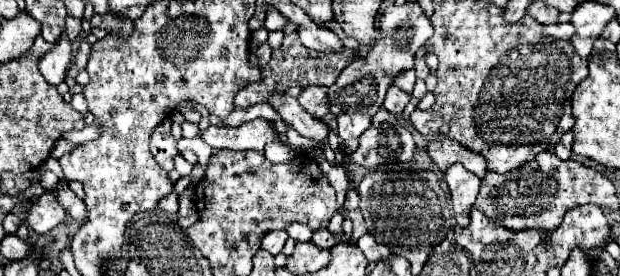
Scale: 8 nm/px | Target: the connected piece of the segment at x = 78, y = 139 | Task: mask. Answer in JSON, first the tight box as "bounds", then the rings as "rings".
{"bounds":[63,123,99,145],"rings":[[[93,123],[93,125],[85,125],[81,131],[63,133],[63,139],[67,139],[73,145],[83,145],[83,143],[89,143],[93,137],[97,139],[97,131],[99,131],[99,127],[97,127],[97,123]]]}

